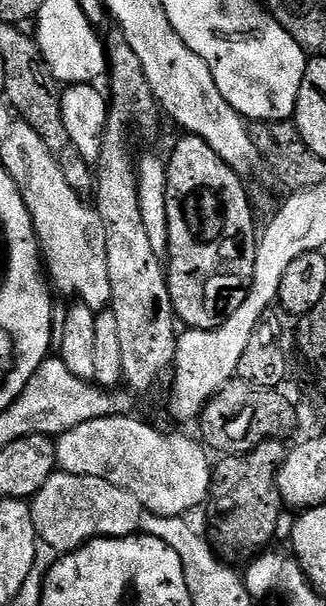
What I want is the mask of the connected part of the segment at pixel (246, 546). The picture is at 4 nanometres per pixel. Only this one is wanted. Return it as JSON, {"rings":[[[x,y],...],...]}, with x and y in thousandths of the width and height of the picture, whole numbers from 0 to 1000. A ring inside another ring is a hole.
{"rings":[[[822,726],[782,736],[782,743],[752,748],[748,752],[675,754],[690,772],[669,771],[660,785],[669,794],[702,792],[702,799],[656,797],[647,814],[647,833],[666,843],[653,851],[653,878],[666,883],[669,899],[678,896],[715,911],[776,911],[764,914],[788,914],[828,903],[825,889],[850,878],[850,863],[862,858],[862,838],[868,840],[844,787],[880,751],[874,736],[859,726]],[[727,772],[801,772],[788,779],[788,825],[764,820],[764,805]]]}

